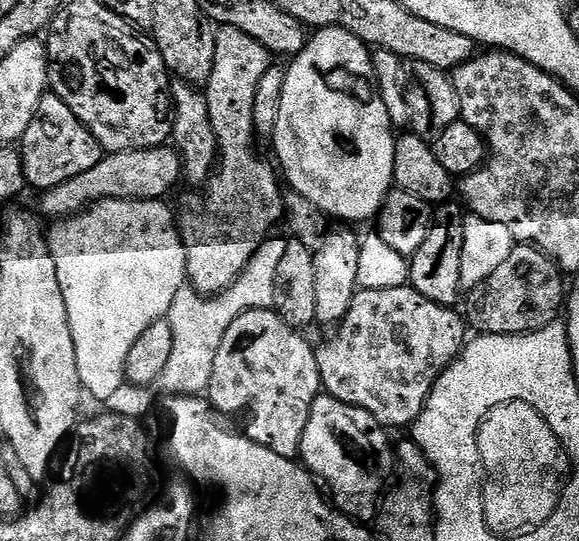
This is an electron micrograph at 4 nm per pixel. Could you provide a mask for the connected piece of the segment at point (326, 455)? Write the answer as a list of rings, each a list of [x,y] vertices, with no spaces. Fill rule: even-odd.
[[[320,394],[313,402],[311,413],[309,414],[309,422],[305,426],[305,434],[301,438],[301,446],[299,447],[299,456],[301,457],[302,467],[311,473],[312,477],[324,480],[329,486],[329,492],[332,497],[343,490],[345,496],[355,496],[357,492],[361,494],[371,494],[375,492],[377,482],[373,478],[369,478],[367,474],[359,474],[359,470],[353,468],[353,464],[349,464],[349,458],[343,454],[341,446],[337,444],[337,438],[333,434],[333,428],[341,426],[341,428],[353,428],[355,436],[361,438],[363,446],[373,446],[379,450],[385,450],[383,446],[393,446],[393,444],[383,444],[383,440],[389,434],[381,434],[383,425],[377,422],[377,418],[373,418],[373,414],[369,414],[365,410],[361,410],[357,406],[349,406],[345,402],[341,402],[337,398],[326,394]]]

